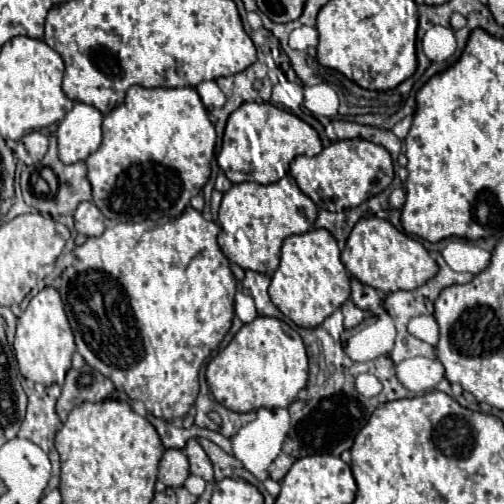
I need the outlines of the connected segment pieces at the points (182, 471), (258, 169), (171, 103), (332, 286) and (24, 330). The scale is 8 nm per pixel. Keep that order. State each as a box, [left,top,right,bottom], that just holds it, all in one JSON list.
[[157,450,189,488],[217,102,323,184],[87,86,215,222],[269,228,351,328],[13,286,75,386]]

